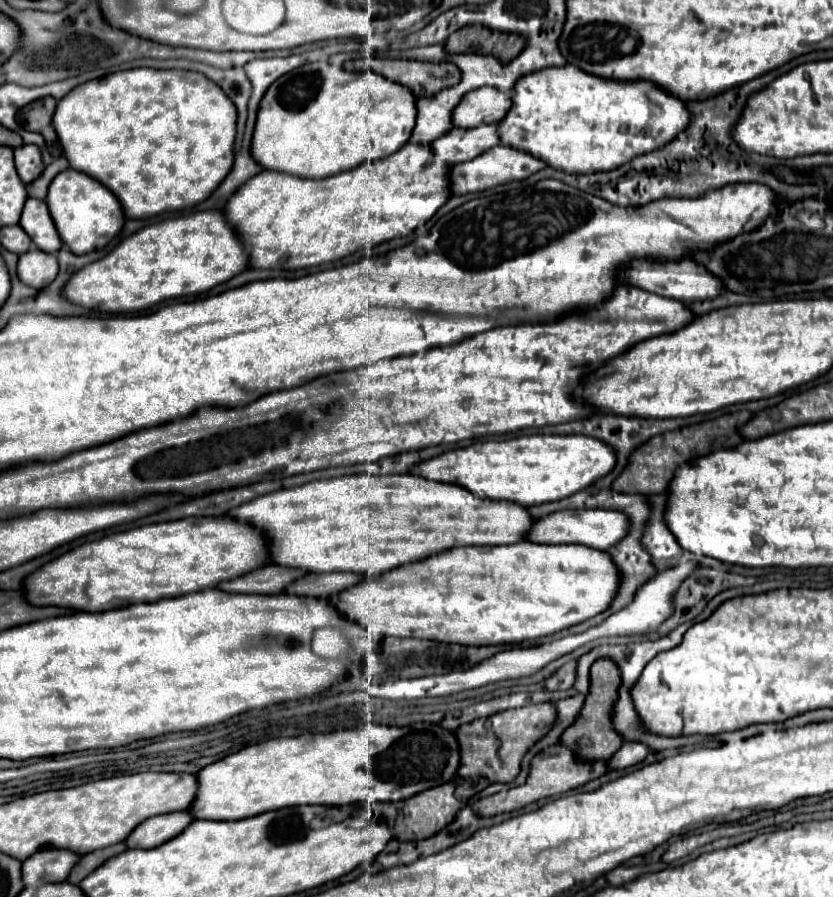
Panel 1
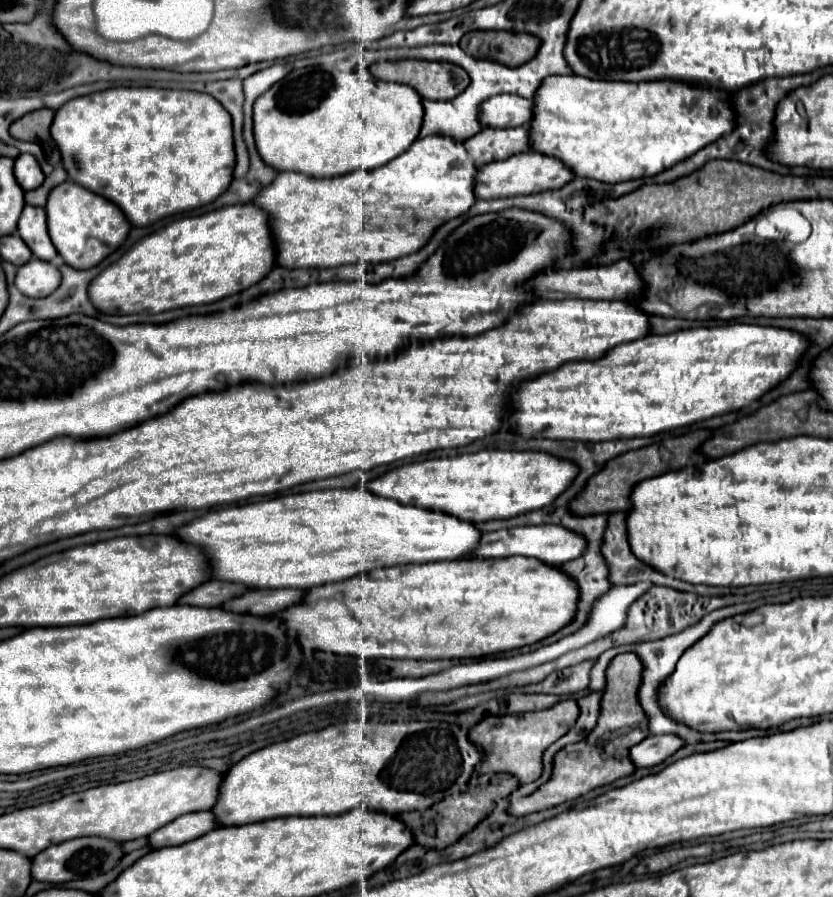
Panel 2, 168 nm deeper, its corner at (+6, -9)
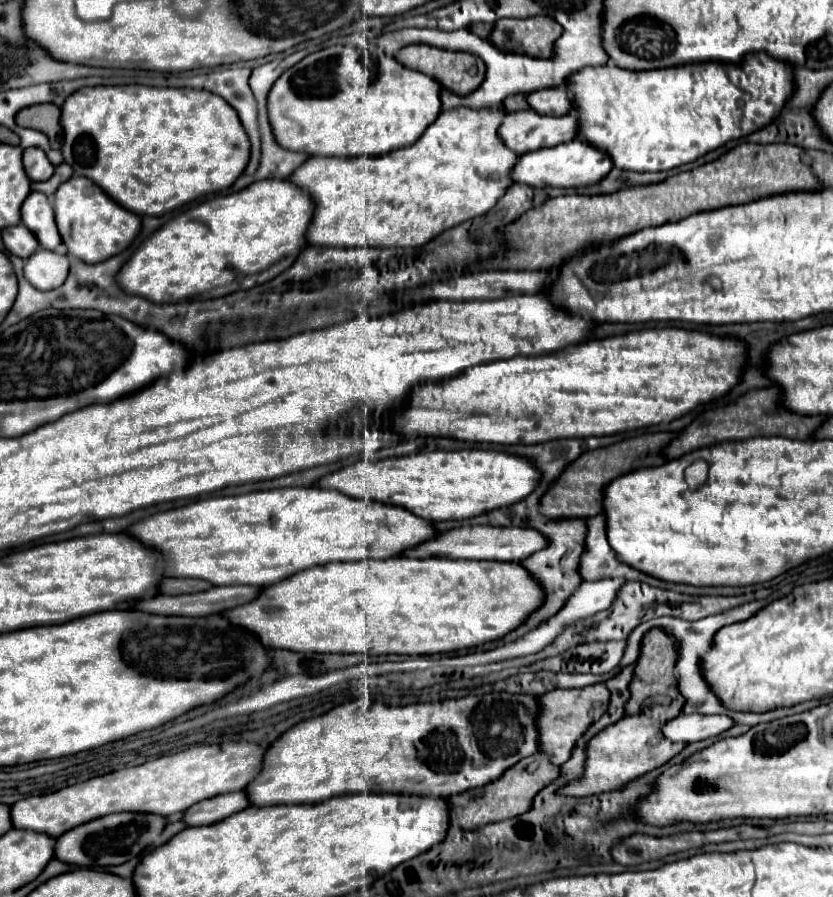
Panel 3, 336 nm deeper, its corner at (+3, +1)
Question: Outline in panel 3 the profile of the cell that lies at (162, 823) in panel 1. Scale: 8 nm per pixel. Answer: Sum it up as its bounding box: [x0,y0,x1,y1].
[185,791,249,825]

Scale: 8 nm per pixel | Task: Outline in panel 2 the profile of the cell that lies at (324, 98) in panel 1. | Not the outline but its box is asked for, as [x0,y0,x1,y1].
[254,67,422,177]

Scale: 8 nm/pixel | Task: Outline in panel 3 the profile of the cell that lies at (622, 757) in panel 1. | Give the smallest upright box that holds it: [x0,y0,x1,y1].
[663,715,735,741]

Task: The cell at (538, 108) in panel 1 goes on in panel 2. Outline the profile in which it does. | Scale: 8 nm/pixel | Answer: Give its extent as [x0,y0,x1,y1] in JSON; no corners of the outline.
[528,75,732,183]

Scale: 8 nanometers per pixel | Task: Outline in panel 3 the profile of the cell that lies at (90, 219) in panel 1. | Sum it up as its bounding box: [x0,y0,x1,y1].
[55,177,141,263]

